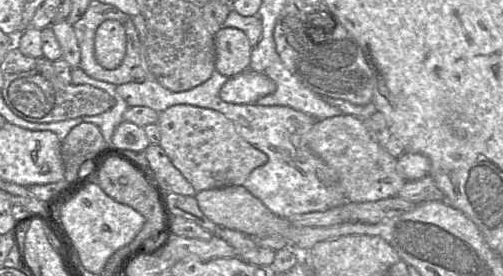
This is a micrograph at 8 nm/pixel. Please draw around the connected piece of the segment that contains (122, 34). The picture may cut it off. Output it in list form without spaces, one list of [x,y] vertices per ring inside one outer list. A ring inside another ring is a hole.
[[[105,20],[95,33],[94,52],[97,62],[106,70],[118,68],[126,54],[126,32],[123,23]]]

